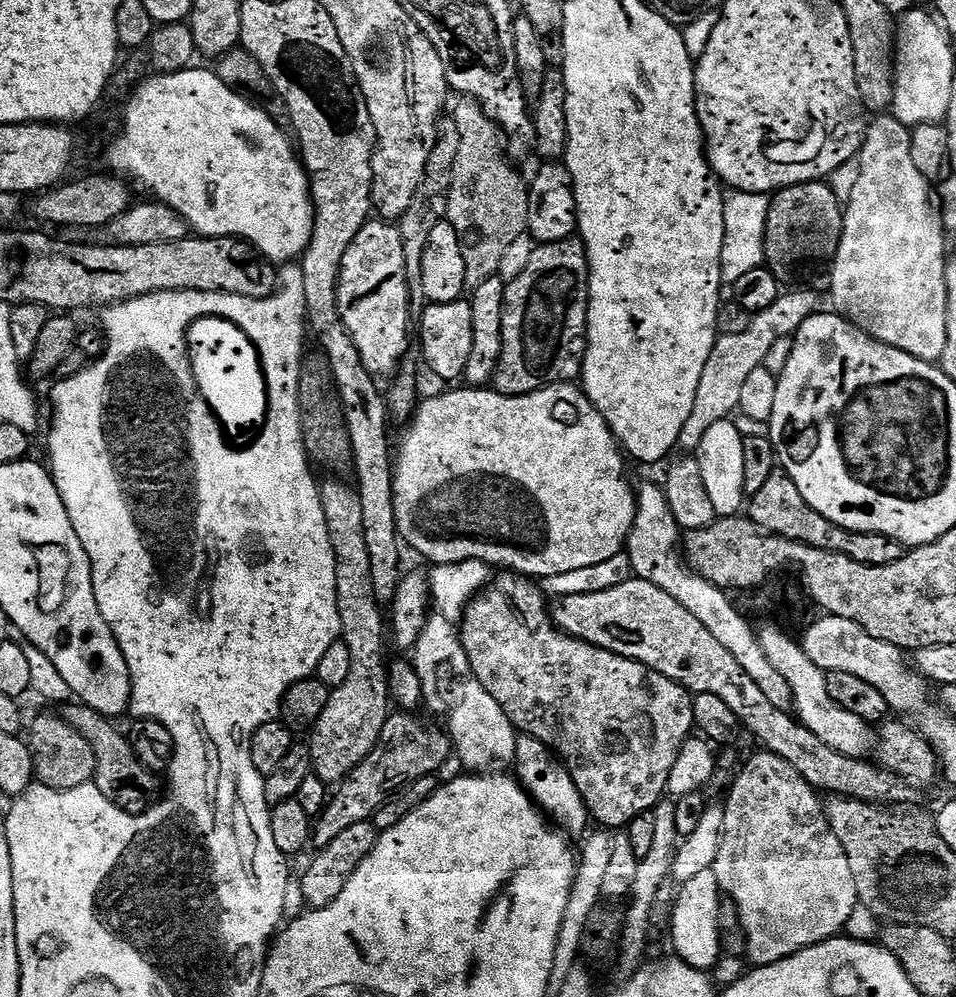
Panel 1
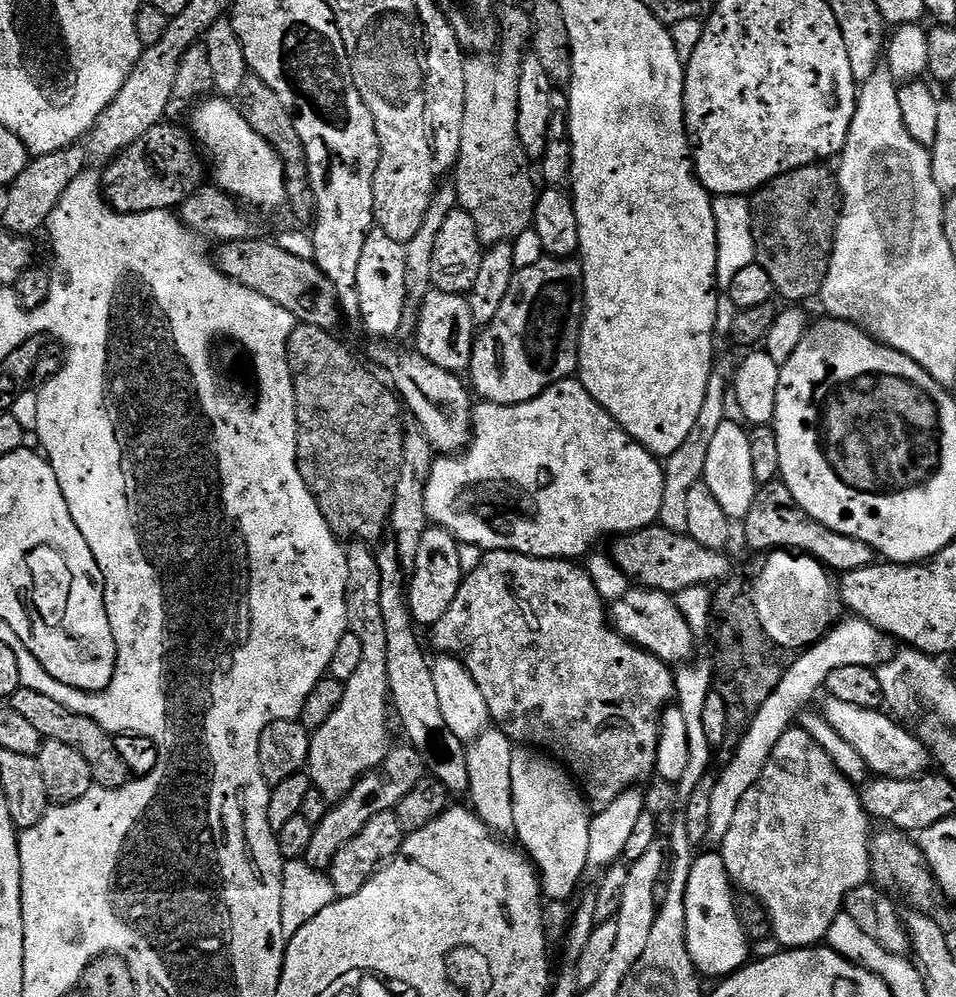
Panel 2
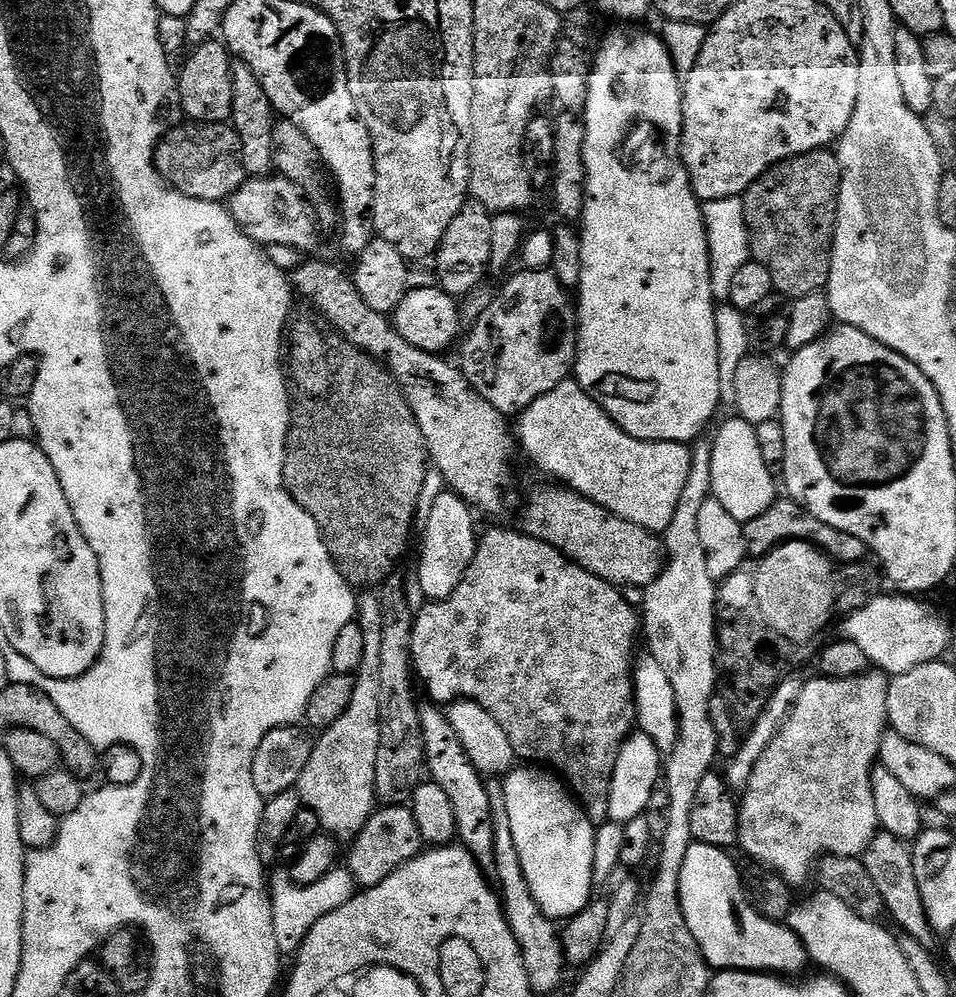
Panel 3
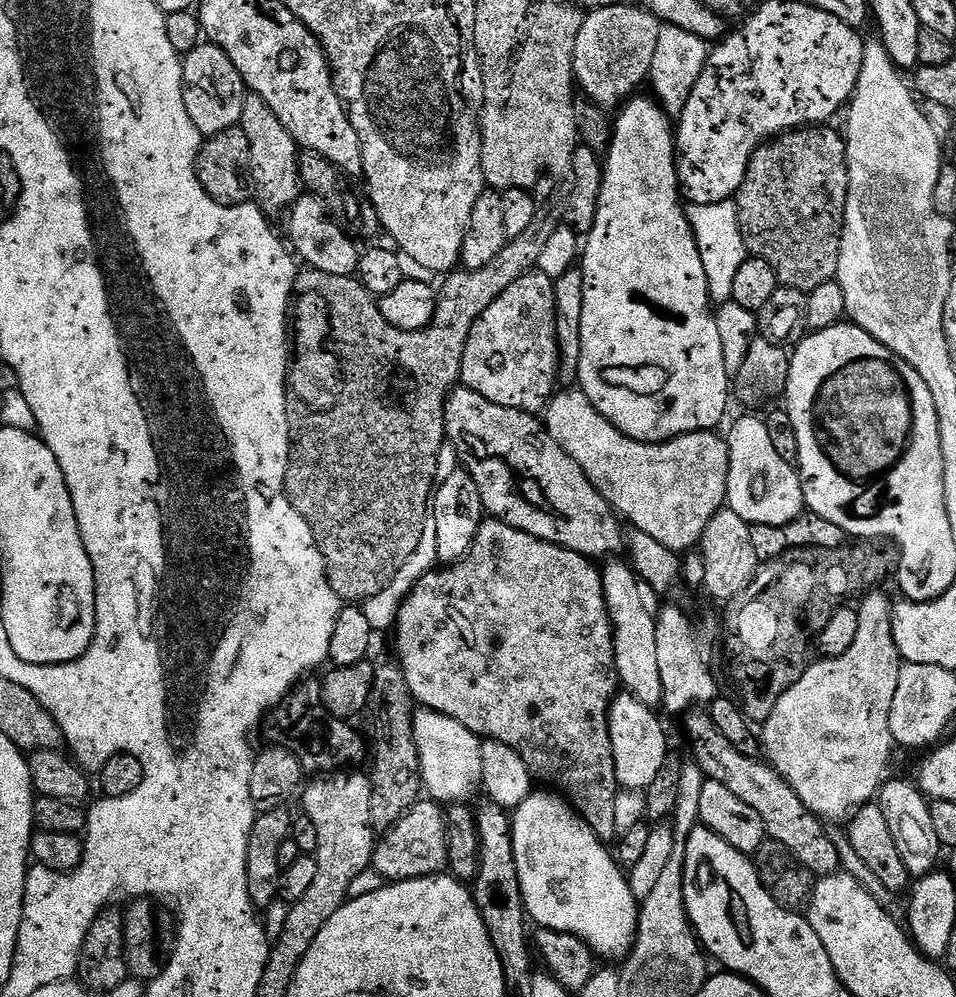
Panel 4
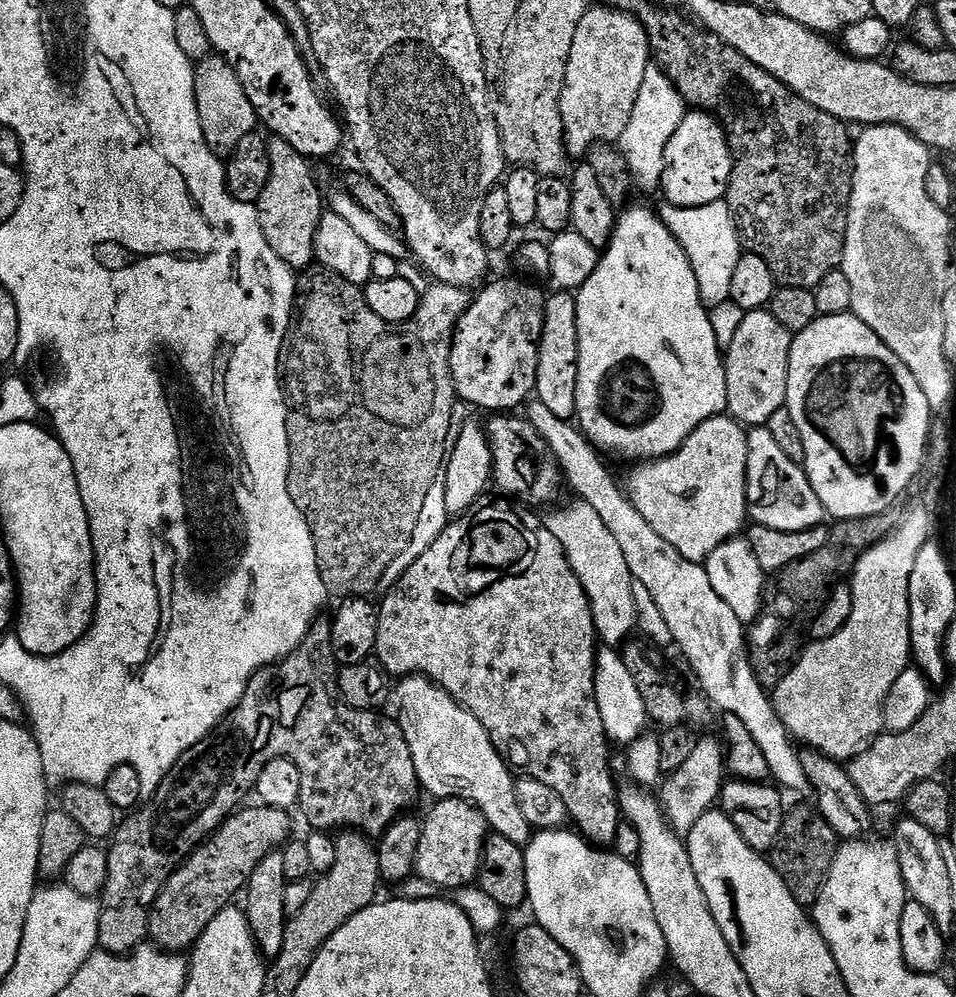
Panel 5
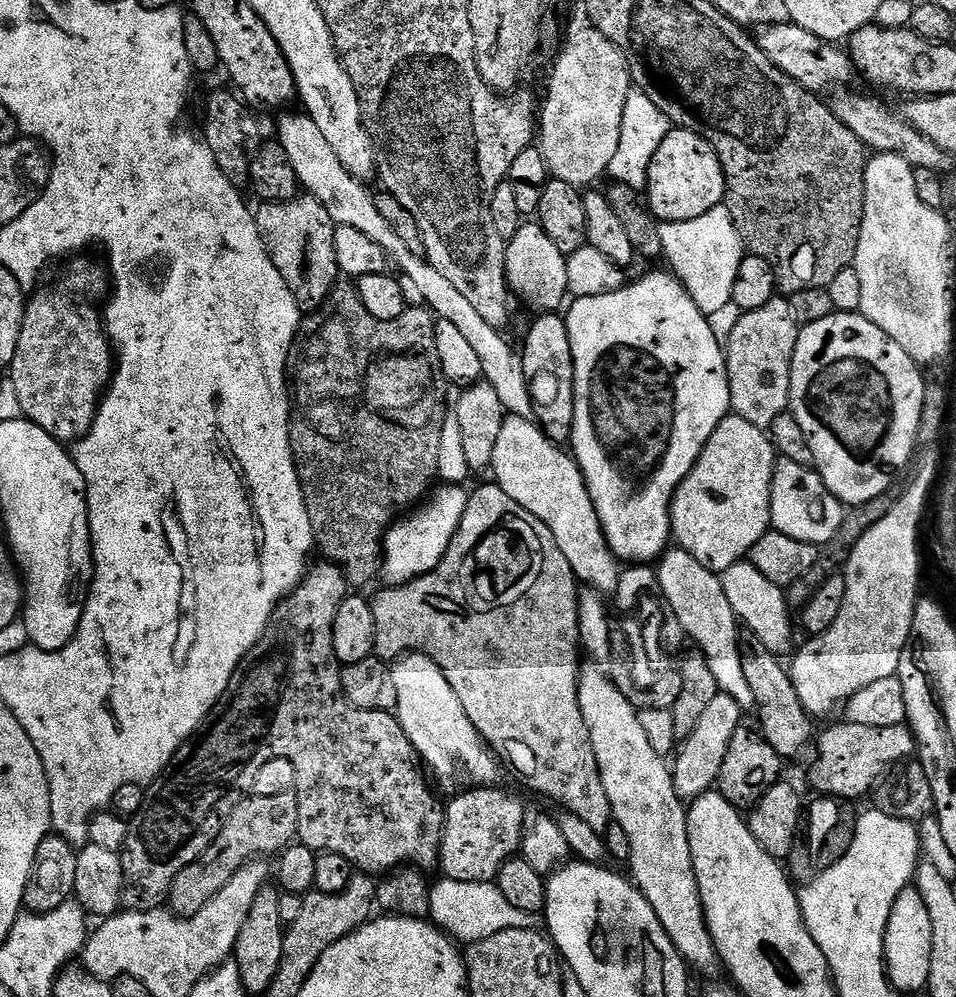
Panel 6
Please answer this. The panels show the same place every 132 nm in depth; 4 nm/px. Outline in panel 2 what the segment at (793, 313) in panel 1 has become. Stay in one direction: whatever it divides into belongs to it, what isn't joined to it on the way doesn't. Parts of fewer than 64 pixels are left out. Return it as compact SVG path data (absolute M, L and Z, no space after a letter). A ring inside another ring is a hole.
M720 370L713 371L708 383L706 402L702 402L702 410L698 413L698 422L694 422L694 430L690 430L690 434L686 434L686 442L682 442L682 446L678 446L678 450L674 450L674 454L670 454L666 458L662 510L658 521L661 528L687 533L690 490L694 490L694 486L704 479L706 457L710 455L710 442L714 438L714 433L718 431L718 426L722 426L725 422L723 400L728 391L730 391L729 381L727 379L724 381L724 376Z

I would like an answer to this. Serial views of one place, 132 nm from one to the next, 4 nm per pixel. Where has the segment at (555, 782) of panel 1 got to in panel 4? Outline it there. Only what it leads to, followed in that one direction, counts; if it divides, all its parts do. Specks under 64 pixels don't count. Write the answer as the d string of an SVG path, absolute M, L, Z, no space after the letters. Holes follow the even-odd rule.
M552 790L533 791L511 813L514 862L518 866L518 882L522 886L525 909L540 928L577 936L604 962L623 961L636 943L638 901L632 895L625 873L588 823L577 814L563 795Z

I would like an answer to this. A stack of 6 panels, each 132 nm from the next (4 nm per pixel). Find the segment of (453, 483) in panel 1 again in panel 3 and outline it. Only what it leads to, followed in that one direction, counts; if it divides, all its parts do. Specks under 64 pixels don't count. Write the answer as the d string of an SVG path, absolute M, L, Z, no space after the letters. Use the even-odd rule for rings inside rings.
M565 382L559 384L554 390L550 390L550 394L546 394L542 398L534 401L525 412L519 413L520 432L518 428L518 444L524 447L526 455L532 459L532 464L540 472L545 472L548 478L559 482L565 488L573 488L578 494L582 494L586 498L590 498L595 504L600 504L606 510L610 510L614 514L618 514L622 518L626 518L630 522L634 522L638 526L642 526L646 530L663 534L667 532L676 511L678 504L682 498L682 492L686 490L686 484L690 478L690 470L692 469L692 448L687 443L675 444L669 440L639 440L630 434L623 432L620 427L613 422L608 415L602 410L602 406L598 406L598 402L594 402L589 398L588 393L580 389L579 384L575 382Z

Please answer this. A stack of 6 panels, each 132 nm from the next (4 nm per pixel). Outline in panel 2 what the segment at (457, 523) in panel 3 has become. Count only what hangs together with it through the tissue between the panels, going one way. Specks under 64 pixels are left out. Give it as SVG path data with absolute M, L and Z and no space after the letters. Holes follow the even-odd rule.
M429 526L424 532L422 546L418 546L416 567L411 569L407 581L408 610L417 625L436 624L450 610L466 573L460 569L460 544L445 528Z

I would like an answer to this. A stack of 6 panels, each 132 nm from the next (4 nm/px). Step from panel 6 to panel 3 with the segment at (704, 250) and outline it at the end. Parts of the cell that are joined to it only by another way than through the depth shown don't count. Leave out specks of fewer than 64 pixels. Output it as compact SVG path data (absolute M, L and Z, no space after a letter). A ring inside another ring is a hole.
M739 196L730 198L718 198L707 201L702 208L704 214L704 225L708 235L708 253L710 254L710 282L712 283L712 299L717 302L726 302L717 307L715 312L715 333L718 334L719 348L719 394L723 407L735 407L736 405L736 374L740 362L749 356L751 348L749 346L748 326L745 315L738 311L731 304L727 303L730 298L730 285L734 283L738 270L746 266L752 260L752 239L748 237L748 227L746 226L746 214L744 213L744 202Z

